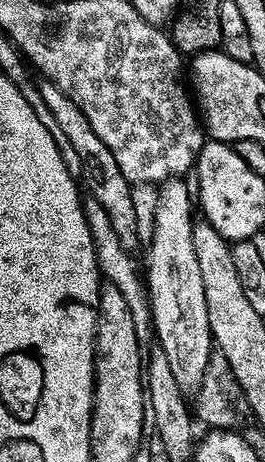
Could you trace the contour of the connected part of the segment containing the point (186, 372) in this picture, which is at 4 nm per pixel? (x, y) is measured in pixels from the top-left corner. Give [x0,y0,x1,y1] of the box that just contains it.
[144,177,212,398]

